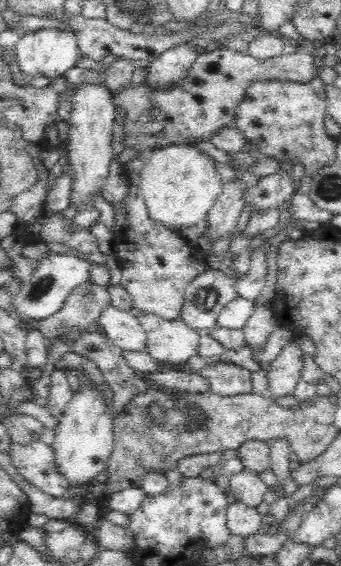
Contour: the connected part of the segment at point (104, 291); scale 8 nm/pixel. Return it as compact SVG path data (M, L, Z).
M88 281L72 290L60 312L40 321L39 328L47 342L66 338L72 328L80 333L92 332L102 312L110 306L112 299L108 285Z

